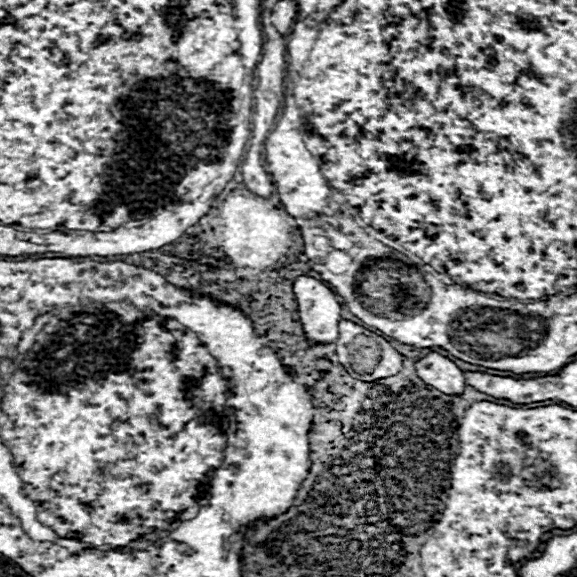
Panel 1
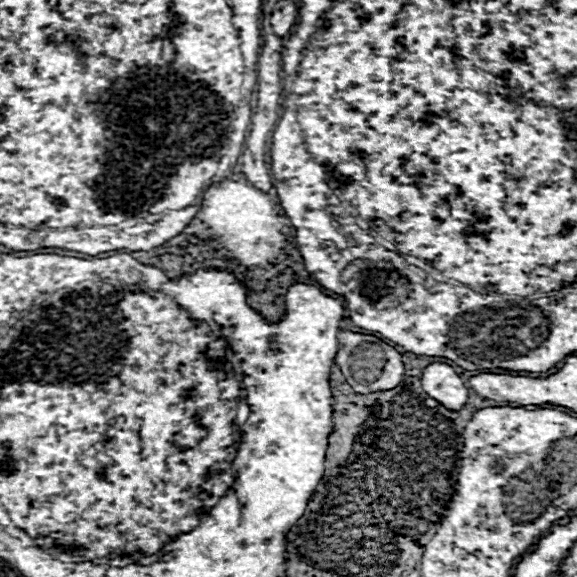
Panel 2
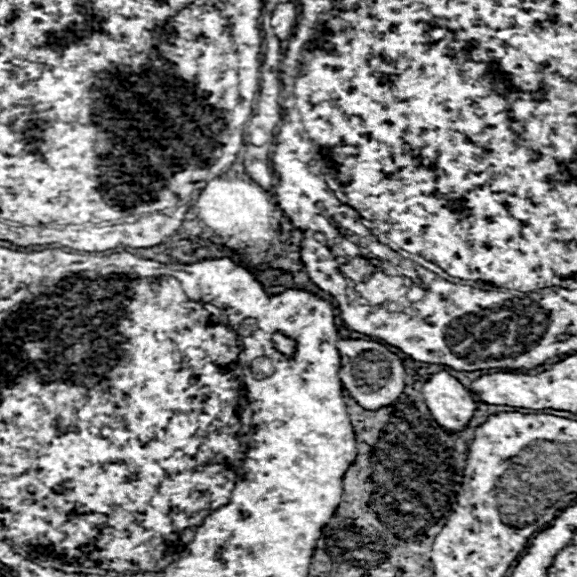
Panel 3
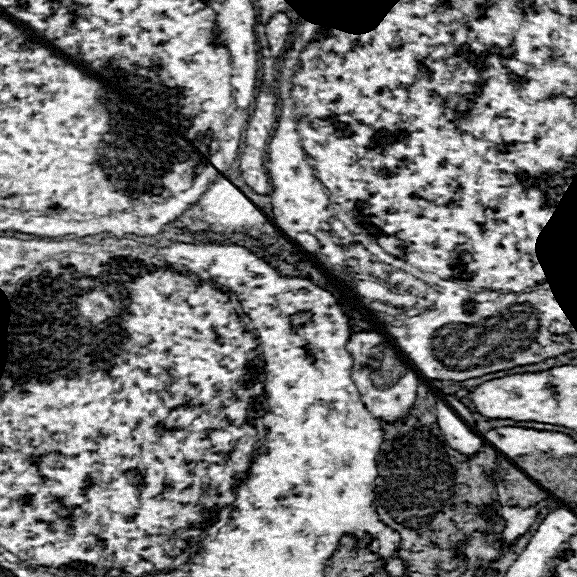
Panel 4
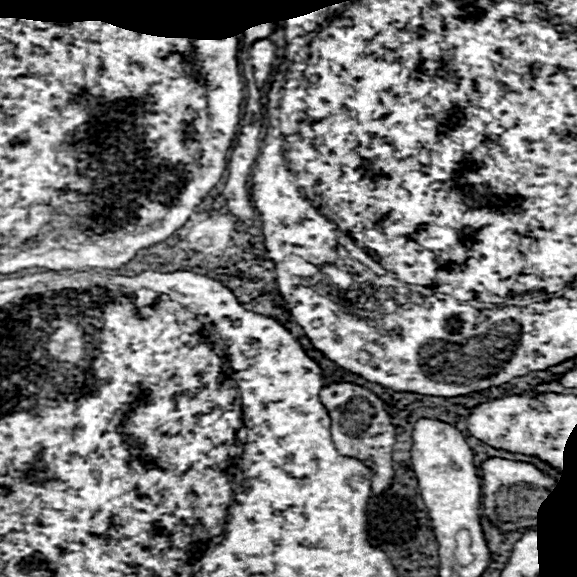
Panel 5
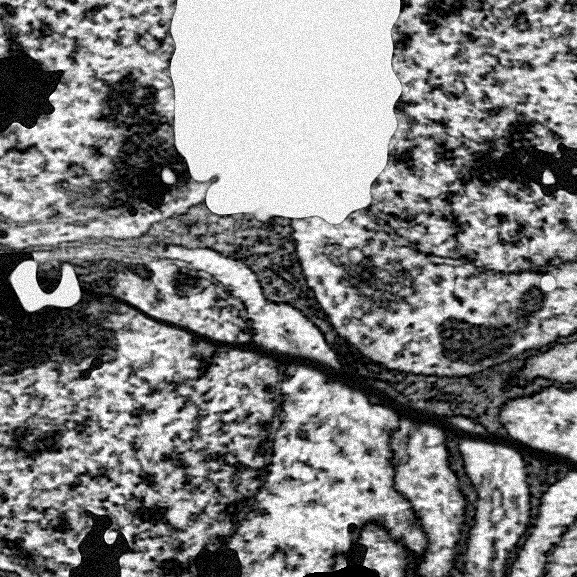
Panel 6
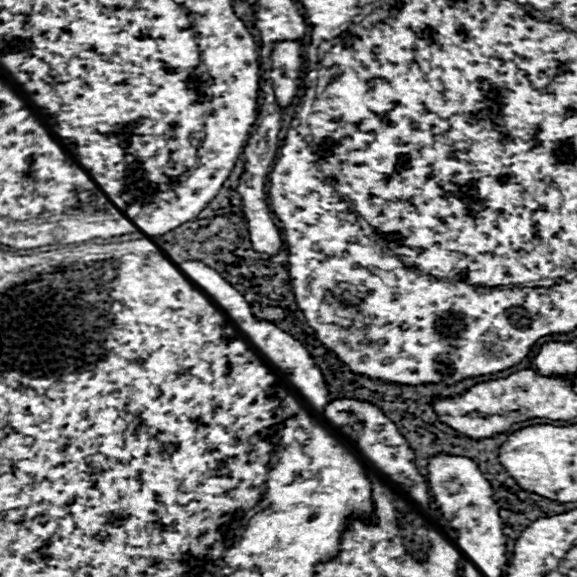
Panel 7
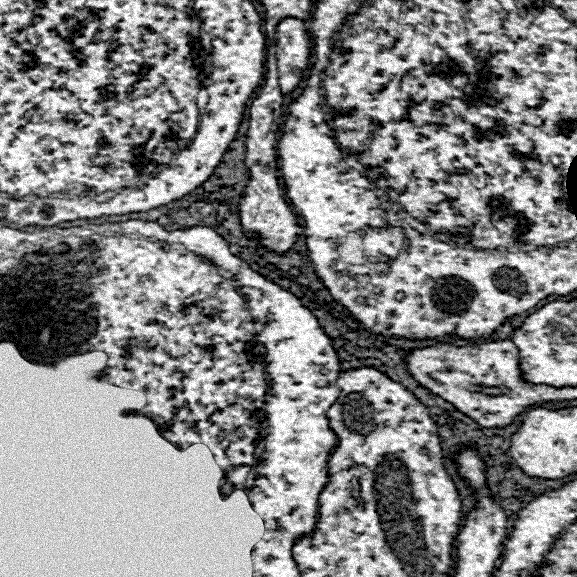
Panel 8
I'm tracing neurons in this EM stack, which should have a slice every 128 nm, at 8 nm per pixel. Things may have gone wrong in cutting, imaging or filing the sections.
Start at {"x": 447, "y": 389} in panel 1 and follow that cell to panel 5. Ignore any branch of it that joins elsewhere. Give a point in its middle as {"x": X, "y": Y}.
{"x": 452, "y": 491}

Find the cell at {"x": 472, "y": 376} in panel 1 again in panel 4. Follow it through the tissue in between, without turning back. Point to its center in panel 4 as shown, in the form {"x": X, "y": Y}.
{"x": 576, "y": 397}

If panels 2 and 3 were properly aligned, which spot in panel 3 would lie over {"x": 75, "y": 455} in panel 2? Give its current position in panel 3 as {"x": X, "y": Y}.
{"x": 75, "y": 455}

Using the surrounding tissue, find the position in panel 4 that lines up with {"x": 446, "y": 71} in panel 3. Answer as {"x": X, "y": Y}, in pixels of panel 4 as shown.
{"x": 441, "y": 77}

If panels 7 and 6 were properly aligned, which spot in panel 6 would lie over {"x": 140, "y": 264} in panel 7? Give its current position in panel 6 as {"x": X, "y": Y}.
{"x": 136, "y": 261}

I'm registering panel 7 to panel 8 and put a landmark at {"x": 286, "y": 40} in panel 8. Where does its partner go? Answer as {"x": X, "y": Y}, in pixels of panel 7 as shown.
{"x": 281, "y": 66}

